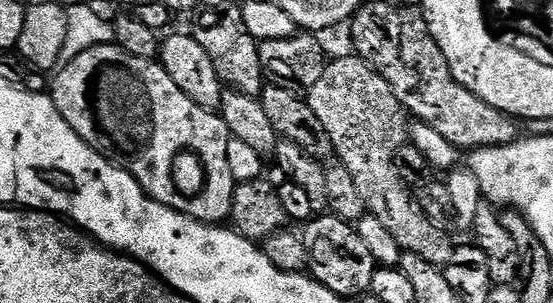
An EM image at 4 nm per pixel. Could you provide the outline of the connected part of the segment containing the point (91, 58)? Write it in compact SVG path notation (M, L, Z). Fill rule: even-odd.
M114 42L92 44L81 54L77 54L73 62L62 65L54 76L55 81L51 84L49 95L57 106L61 118L69 122L71 129L90 148L97 150L112 164L125 169L141 185L145 195L161 201L166 208L177 210L202 224L219 226L230 217L237 183L229 171L229 142L233 138L232 134L218 111L197 106L197 102L193 102L193 98L186 96L181 86L177 86L177 82L169 78L162 63L137 58L121 50ZM186 151L198 155L204 166L204 188L193 197L181 194L171 177L175 156Z

